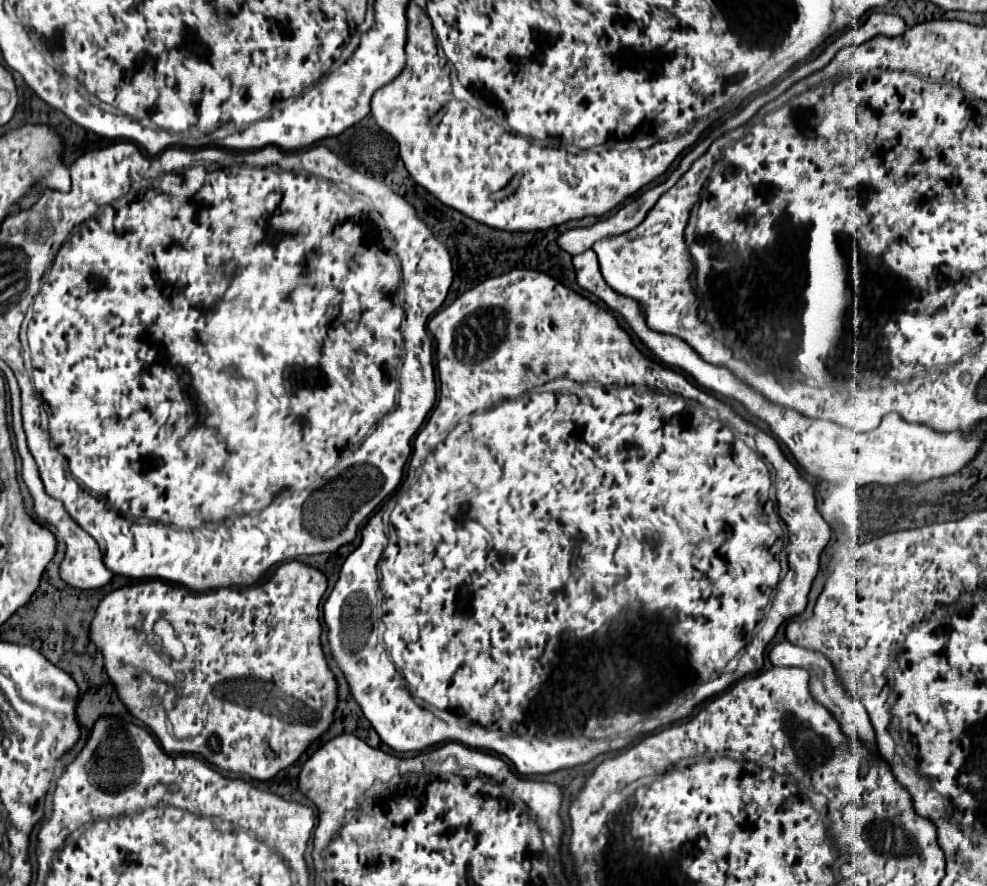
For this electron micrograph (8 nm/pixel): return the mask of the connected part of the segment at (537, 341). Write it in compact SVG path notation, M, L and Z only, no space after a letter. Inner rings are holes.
M513 269L513 271L509 271L509 273L505 273L505 275L501 275L501 277L491 277L491 279L487 279L487 281L483 281L483 283L479 283L479 285L477 285L477 287L473 287L473 289L469 289L469 291L467 291L467 293L463 293L463 295L461 295L461 297L457 297L457 299L455 299L455 301L453 301L453 303L451 303L451 305L449 305L449 307L445 307L445 309L441 309L441 311L439 311L439 313L437 313L437 315L435 315L435 317L433 317L433 319L431 319L431 321L429 321L429 331L431 331L431 333L433 333L433 335L435 335L435 339L437 339L437 369L439 369L439 381L441 381L441 385L440 385L440 392L439 392L439 395L438 395L438 402L437 402L437 407L435 407L435 409L433 409L433 411L431 411L431 417L429 417L429 421L427 421L427 423L425 423L425 427L423 427L423 429L421 429L421 431L419 431L419 435L417 435L417 439L415 439L415 443L413 443L413 463L411 463L411 464L409 464L409 466L408 466L408 471L407 471L407 475L406 475L406 478L405 478L405 480L404 480L404 481L403 481L403 482L402 482L402 485L401 485L401 489L399 489L399 493L397 493L397 495L395 495L395 497L397 497L397 503L395 503L395 507L393 507L393 511L391 511L391 525L389 525L389 529L387 529L387 537L385 537L385 525L383 525L383 521L381 521L381 517L379 517L379 515L377 515L377 517L371 517L371 519L369 519L369 521L367 521L367 525L365 525L365 527L363 527L363 531L361 531L361 545L359 545L359 547L357 547L357 549L355 549L355 551L353 551L353 553L351 553L351 555L349 555L349 557L347 557L347 559L345 559L345 561L349 561L349 569L345 569L345 577L339 577L339 579L337 579L337 583L335 583L335 587L333 587L333 591L331 591L331 595L329 595L329 597L327 597L327 601L325 601L325 605L323 605L323 613L325 613L325 615L323 615L323 619L325 619L325 625L327 625L327 629L329 629L329 635L327 635L327 641L329 641L329 649L331 649L331 657L333 657L333 659L335 659L335 663L337 663L337 667L339 667L339 671L341 671L341 673L343 673L343 675L345 675L345 679L347 679L347 683L349 683L349 689L351 689L351 695L353 695L353 699L355 699L355 701L357 701L357 703L359 703L359 707L361 707L361 711L363 711L363 715L365 715L365 717L367 717L367 719L369 719L369 723L371 723L371 725L373 725L373 729L375 729L375 731L377 731L377 733L379 733L379 737L381 737L381 741L383 741L383 743L385 743L385 745L389 745L389 747L391 747L391 749L393 749L393 751L397 751L397 753L413 753L413 751L425 751L425 749L429 749L429 747L433 747L433 745L435 745L435 743L447 743L447 741L457 741L457 743L463 743L463 745L467 745L467 747L473 747L473 749L489 749L489 751L495 751L495 753L499 753L499 755L505 755L505 757L507 757L507 759L509 759L509 761L511 761L511 763L513 763L513 767L515 767L515 769L517 769L517 773L521 773L521 775L545 775L545 773L553 773L553 771L557 771L557 769L565 769L565 767L575 767L575 765L581 765L581 763L587 763L587 761L591 761L591 759L593 759L593 757L597 757L597 755L601 755L601 753L609 753L609 751L617 751L617 749L621 749L621 747L625 747L625 745L623 745L623 743L625 743L625 741L627 741L627 739L621 739L621 737L617 737L617 739L587 739L587 737L579 737L579 735L581 735L581 733L583 733L583 729L585 729L585 723L587 723L587 721L589 721L589 719L591 719L591 717L597 717L597 715L603 715L603 713L605 713L605 715L609 715L609 705L613 705L613 701L621 701L621 705L619 705L619 707L621 707L621 711L623 711L623 713L633 713L633 711L639 711L639 713L641 713L641 715L655 715L655 711L659 711L659 713L657 713L657 715L661 715L661 721L663 721L663 719L665 719L665 717L669 717L669 715L671 715L671 713L673 713L673 711L675 711L675 709L677 709L677 707L679 707L679 705L681 705L681 703L683 703L683 701L685 701L685 699L687 699L687 697L689 697L689 701L685 701L685 705L681 705L681 709L677 709L677 713L673 713L673 717L677 717L677 719L683 719L683 717L685 717L685 715L689 715L689 713L691 713L691 711L693 711L693 707L695 707L695 705L697 705L697 703L701 703L701 701L703 701L703 699L707 699L707 697L709 697L709 695L717 695L717 693L721 693L721 691L723 691L723 689L727 689L727 687L729 687L729 685L731 685L731 683L733 683L733 681L737 681L737 679L741 679L741 677L745 677L745 675L747 675L747 673L753 673L753 671L759 671L759 669L761 669L761 667L763 667L763 653L765 653L765 647L767 647L767 643L769 643L769 641L771 641L771 639L773 639L773 637L775 637L775 633L777 633L777 629L779 629L779 625L781 625L781 623L785 623L785 621L789 621L789 619L791 619L791 617L793 617L793 615L799 615L799 613L801 613L801 611L803 611L803 609L805 609L805 605L807 605L807 595L809 595L809 589L811 589L811 583L813 583L813 579L815 579L815 575L817 575L817 571L819 571L819 555L821 555L821 551L823 551L823 547L825 547L825 545L827 545L827 541L829 541L829 537L831 537L831 529L829 529L829 525L827 525L827 523L825 523L825 521L823 521L823 517L821 517L821 515L819 515L819 511L817 511L817 507L815 507L815 493L813 493L813 485L811 485L811 483L809 483L809 481L807 481L807 479L805 479L805 477L803 477L803 475L801 475L801 473L799 473L799 469L797 469L797 467L795 467L795 465L793 465L793 463L791 463L791 461L789 461L789 459L787 459L787 457L785 457L785 455L783 455L783 453L781 453L781 449L779 449L779 445L777 445L777 441L775 441L775 439L771 439L771 435L767 435L767 433L763 433L763 431L761 431L761 429L753 429L753 425L751 425L751 423L747 423L747 421L743 421L743 419L741 419L741 417L739 417L739 415L735 415L735 413L733 413L733 409L731 409L731 407L729 407L729 405L725 405L725 402L723 402L723 401L722 401L722 400L718 400L718 401L717 401L717 399L715 399L715 397L713 397L713 395L709 395L709 393L703 393L703 391L701 391L701 389L697 389L697 387L695 387L695 385L693 385L693 383L691 383L691 381L687 381L687 379L685 379L685 377L683 377L683 375L679 375L679 373L673 373L673 371L671 371L671 369L669 369L669 367L663 367L663 365L661 365L661 363L657 363L657 361L653 361L653 359L647 359L647 357L643 357L643 355L639 355L639 351L637 351L637 349L635 349L635 345L633 345L633 343L631 343L631 337L629 337L629 335L627 335L627 333L625 333L625 331L623 331L623 329L621 329L621 327L619 327L619 325L617 325L617 321L615 321L615 317L613 317L613 315L611 315L611 313L609 313L609 311L605 311L605 309L601 309L601 307L599 307L599 305L595 305L595 303L593 303L593 301L589 301L589 299L587 299L587 297L583 297L583 295L579 295L579 293L575 293L575 291L571 291L571 289L567 289L567 287L563 287L563 285L561 285L561 283L559 283L559 281L555 281L555 279L553 279L553 277L549 277L549 275L547 275L547 273L541 273L541 271L531 271L531 269ZM745 435L746 435L746 443L747 443L747 444L748 444L748 437L753 437L753 439L755 439L755 445L756 445L756 448L755 448L755 449L756 449L756 451L753 451L753 449L749 449L749 447L747 447L747 445L745 445L745 443L743 443L743 442L744 442L744 436L745 436ZM769 479L775 479L775 489L777 489L777 509L779 509L779 517L781 517L781 519L783 519L783 521L785 521L785 525L787 525L787 533L789 533L789 543L787 543L787 547L785 547L785 551L787 551L787 563L789 563L789 571L787 571L787 575L785 575L785 577L783 577L783 579L781 579L781 580L780 580L780 581L779 581L779 567L777 567L777 563L779 563L779 561L777 561L777 559L773 559L773 557L761 557L761 553L757 553L757 551L761 551L761 549L763 549L763 547L765 547L765 545L759 545L759 547L757 547L757 545L753 545L753 543L747 543L747 541L775 541L775 539L779 539L779 537L783 537L783 529L781 529L781 525L779 525L779 517L777 517L777 515L775 515L775 513L773 513L773 511L771 511L771 503L769 503L769 495L767 495L767 493L769 493ZM637 541L653 541L653 545L649 545L649 547L645 547L645 545L641 545L641 543L637 543ZM377 563L379 563L379 564L378 564L378 567L379 567L379 570L380 570L380 571L381 571L381 573L383 573L383 579L381 579L381 581L380 581L380 583L379 583L379 579L377 579ZM775 587L776 587L776 590L777 590L777 593L776 593L776 595L775 595L775 599L773 599L773 603L772 603L772 605L771 605L771 607L770 607L770 609L769 609L769 610L768 610L768 612L766 612L766 615L765 615L765 617L763 617L763 613L765 613L765 607L767 607L767 603L769 603L769 601L771 601L771 593L773 593L773 589L775 589ZM739 651L741 651L741 657L739 657L739 665L737 665L737 669L735 669L735 671L733 671L733 673L727 673L727 671L725 671L725 665L727 665L727 663L729 663L729 661L731 661L731 659L733 659L733 657L735 657L735 655L737 655L737 653L739 653ZM713 673L719 673L719 677L717 677L717 679L709 679L709 677L711 677L711 675L713 675ZM515 711L531 711L531 713L525 713L525 717L531 717L531 723L523 723L523 721L527 721L527 719L521 719L521 717L519 717L519 719L515 719L515 717L511 717L511 715L513 715L513 713L515 713ZM543 721L545 721L545 735L563 735L563 737L541 737L541 735L543 735ZM471 725L475 725L475 727L483 727L483 729L487 729L487 731L495 731L495 735L485 735L485 731L483 731L483 729L475 729L475 731L471 731Z

